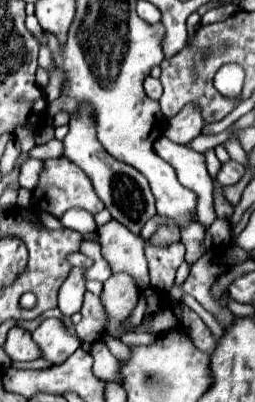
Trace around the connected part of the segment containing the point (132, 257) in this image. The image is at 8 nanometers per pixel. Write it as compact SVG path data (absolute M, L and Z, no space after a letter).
M110 219L102 227L98 227L102 257L110 263L112 271L130 271L136 283L146 289L148 287L148 267L144 257L144 241L134 235L130 229L122 227L116 219Z

